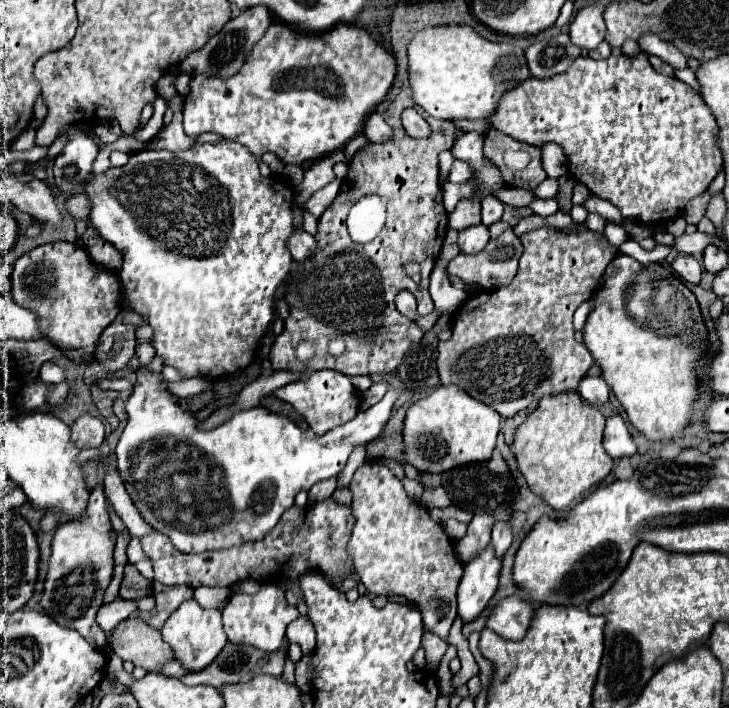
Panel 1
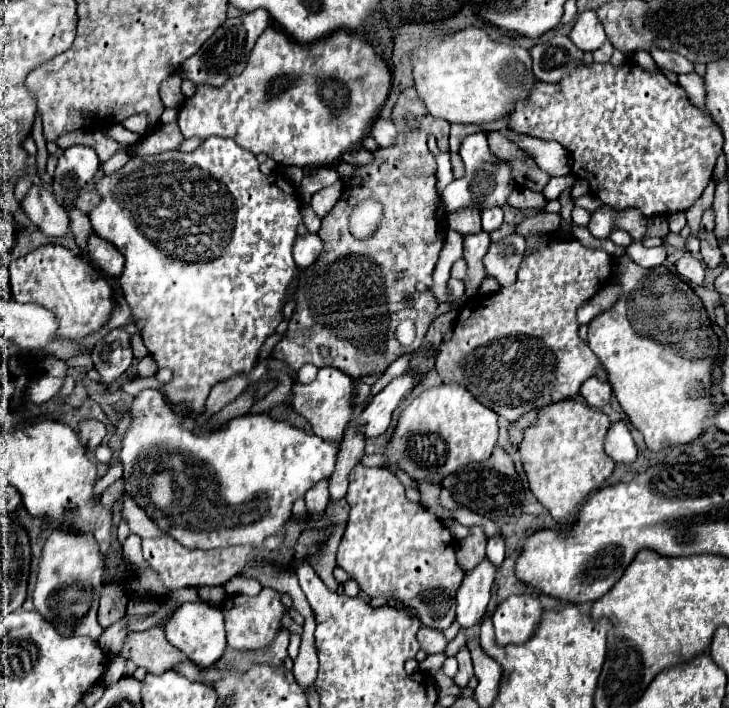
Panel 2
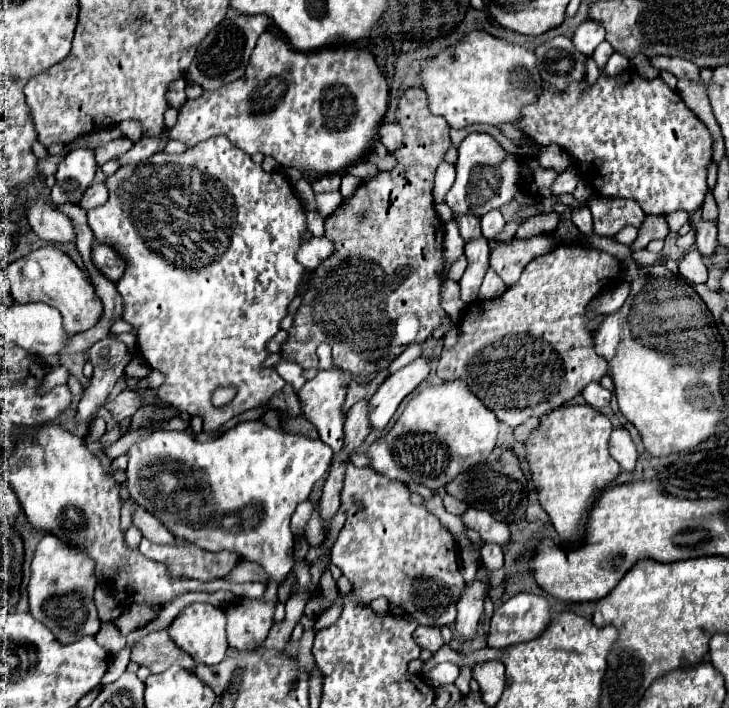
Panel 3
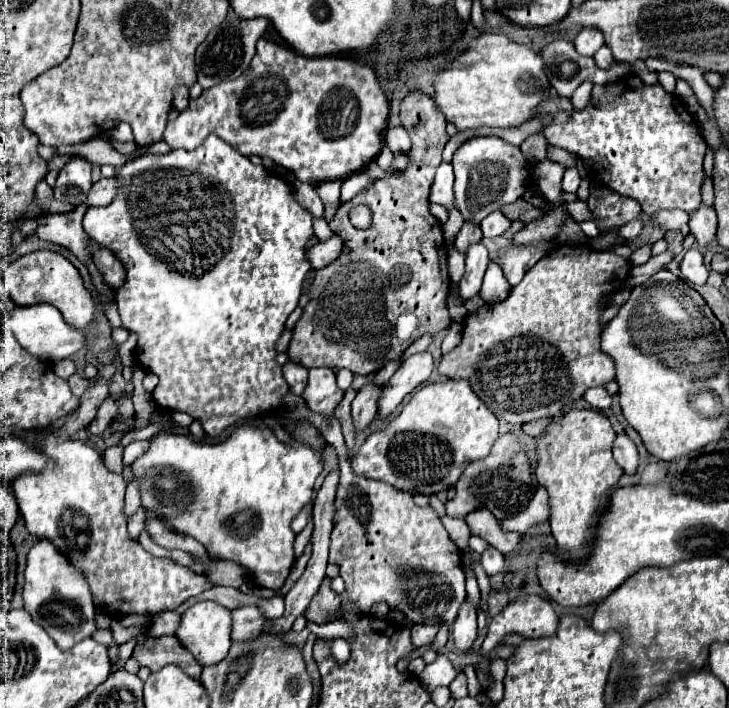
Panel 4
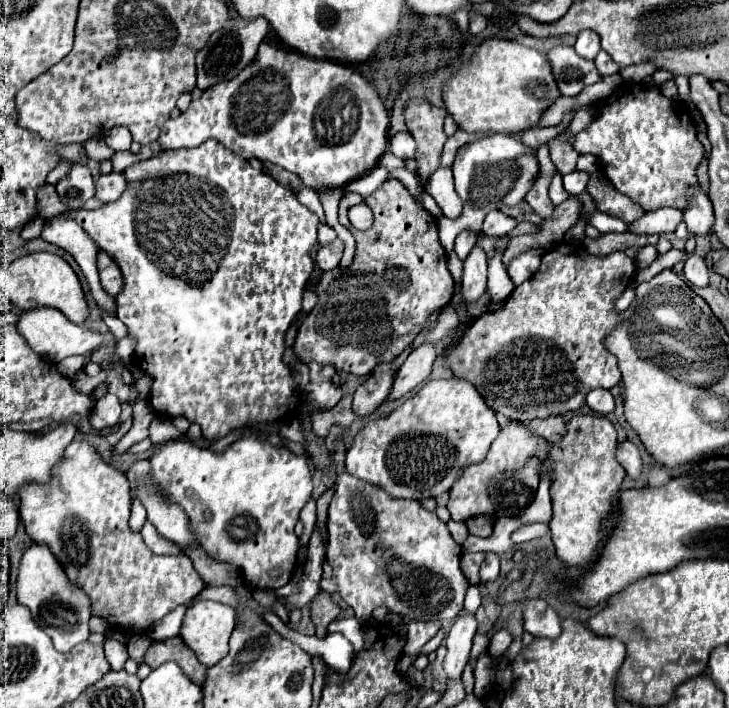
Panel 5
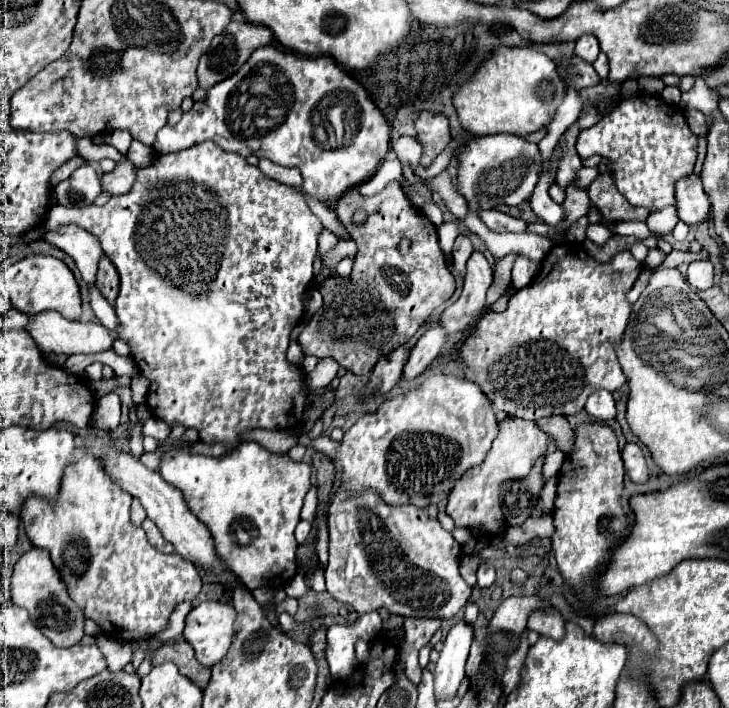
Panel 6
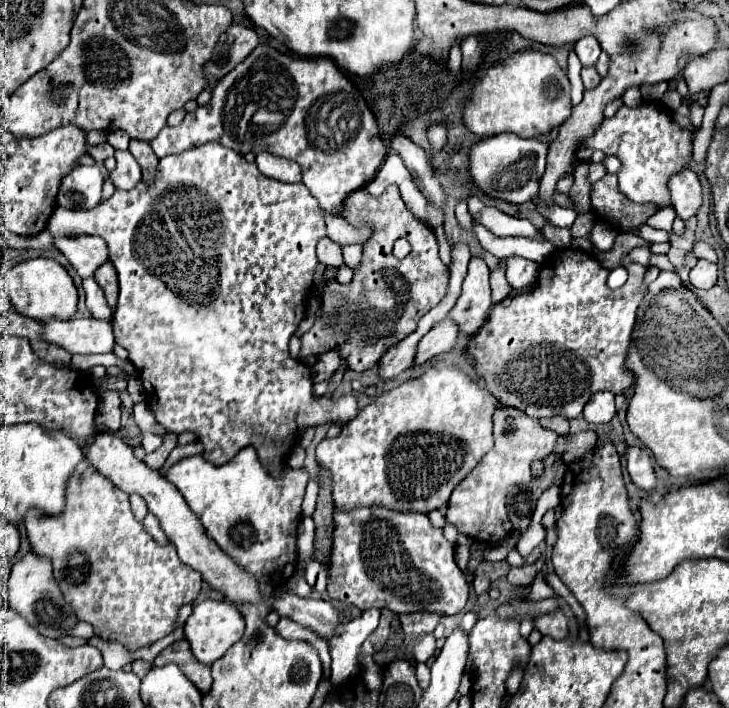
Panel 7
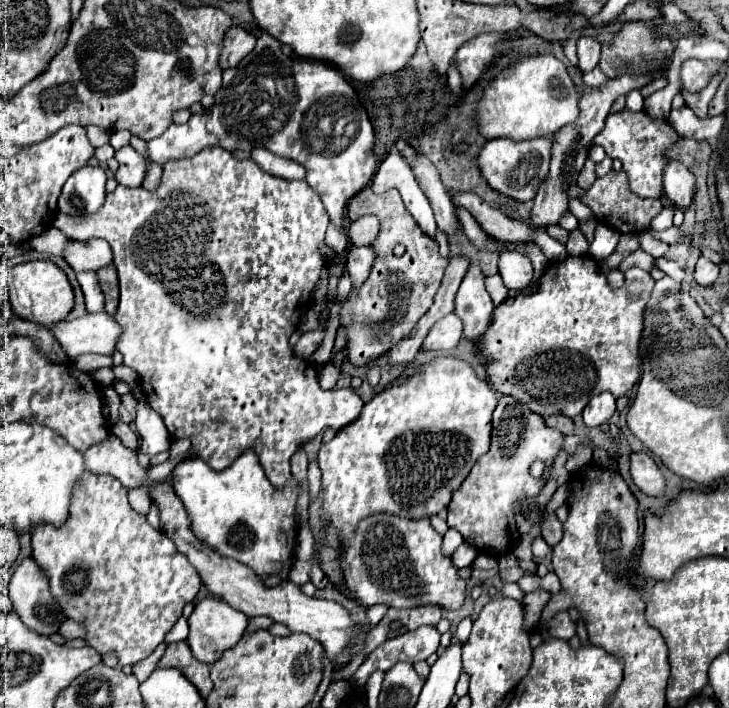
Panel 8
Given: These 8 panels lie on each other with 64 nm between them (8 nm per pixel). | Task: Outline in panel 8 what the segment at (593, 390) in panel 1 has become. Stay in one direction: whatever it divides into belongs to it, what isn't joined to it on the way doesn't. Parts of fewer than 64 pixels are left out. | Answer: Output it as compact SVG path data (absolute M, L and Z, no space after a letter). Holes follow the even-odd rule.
M602 392L586 404L582 418L584 418L586 426L594 428L594 426L602 426L602 424L610 422L614 412L616 412L616 398L610 392Z

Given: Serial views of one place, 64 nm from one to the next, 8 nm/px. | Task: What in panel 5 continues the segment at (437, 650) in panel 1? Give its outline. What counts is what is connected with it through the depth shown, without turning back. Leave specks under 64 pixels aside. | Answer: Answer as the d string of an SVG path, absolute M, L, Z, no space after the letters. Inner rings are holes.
M410 622L408 624L406 644L403 649L408 656L418 656L422 646L440 630L440 622Z

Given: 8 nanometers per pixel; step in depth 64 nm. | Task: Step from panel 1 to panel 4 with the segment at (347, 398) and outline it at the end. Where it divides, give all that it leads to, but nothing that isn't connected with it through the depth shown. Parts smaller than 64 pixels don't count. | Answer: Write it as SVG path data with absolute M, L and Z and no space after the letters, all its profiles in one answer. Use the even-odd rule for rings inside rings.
M310 368L308 386L302 398L306 400L312 412L330 416L338 406L338 402L342 400L342 396L344 396L344 390L338 388L336 374L330 368ZM336 420L330 422L328 430L324 432L328 444L332 444L340 458L340 482L334 500L334 530L330 536L330 562L338 564L340 578L346 586L346 598L358 610L358 614L368 614L370 608L378 602L386 602L392 610L400 610L408 616L414 624L444 624L452 622L458 614L458 608L466 600L464 588L464 570L462 566L462 552L450 540L442 520L438 514L428 506L420 508L414 504L412 494L392 490L392 486L384 482L370 480L366 476L352 474L346 444L342 438L340 424Z

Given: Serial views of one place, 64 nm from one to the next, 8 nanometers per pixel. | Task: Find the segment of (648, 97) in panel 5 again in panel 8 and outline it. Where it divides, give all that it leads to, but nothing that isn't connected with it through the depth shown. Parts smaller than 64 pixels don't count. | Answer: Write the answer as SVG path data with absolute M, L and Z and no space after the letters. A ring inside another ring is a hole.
M622 110L606 118L604 130L596 136L594 144L604 146L606 154L622 160L624 172L630 180L630 190L642 198L660 198L662 194L662 170L666 166L664 152L678 140L676 132L668 126L666 120L652 120L644 112Z

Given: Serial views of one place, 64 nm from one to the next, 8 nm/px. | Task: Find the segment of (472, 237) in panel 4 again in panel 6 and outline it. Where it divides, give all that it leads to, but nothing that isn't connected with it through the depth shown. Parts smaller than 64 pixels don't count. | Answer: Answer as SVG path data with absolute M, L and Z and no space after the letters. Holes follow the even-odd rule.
M458 236L456 242L454 242L454 250L452 250L452 260L454 260L454 272L456 272L456 278L462 280L464 274L466 274L466 262L472 254L472 244L466 236Z

